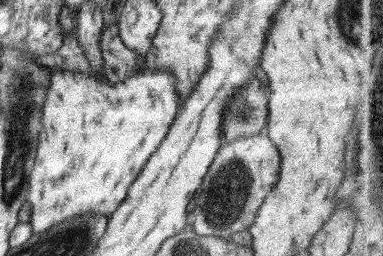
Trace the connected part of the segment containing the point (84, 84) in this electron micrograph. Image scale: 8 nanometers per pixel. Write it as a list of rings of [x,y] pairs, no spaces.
[[[53,68],[50,79],[50,88],[44,105],[41,135],[39,138],[39,149],[34,160],[33,168],[29,177],[29,190],[27,192],[26,201],[29,202],[32,210],[29,224],[32,228],[32,234],[45,234],[50,228],[78,217],[104,217],[109,219],[115,210],[120,206],[123,199],[127,196],[127,192],[131,183],[137,178],[137,175],[143,170],[145,163],[158,150],[161,142],[171,128],[172,122],[178,116],[178,97],[175,91],[176,79],[173,74],[165,73],[165,70],[155,70],[155,73],[140,73],[132,75],[130,78],[119,82],[114,86],[105,86],[99,83],[89,75],[79,73],[79,70],[63,70],[63,68]]]

